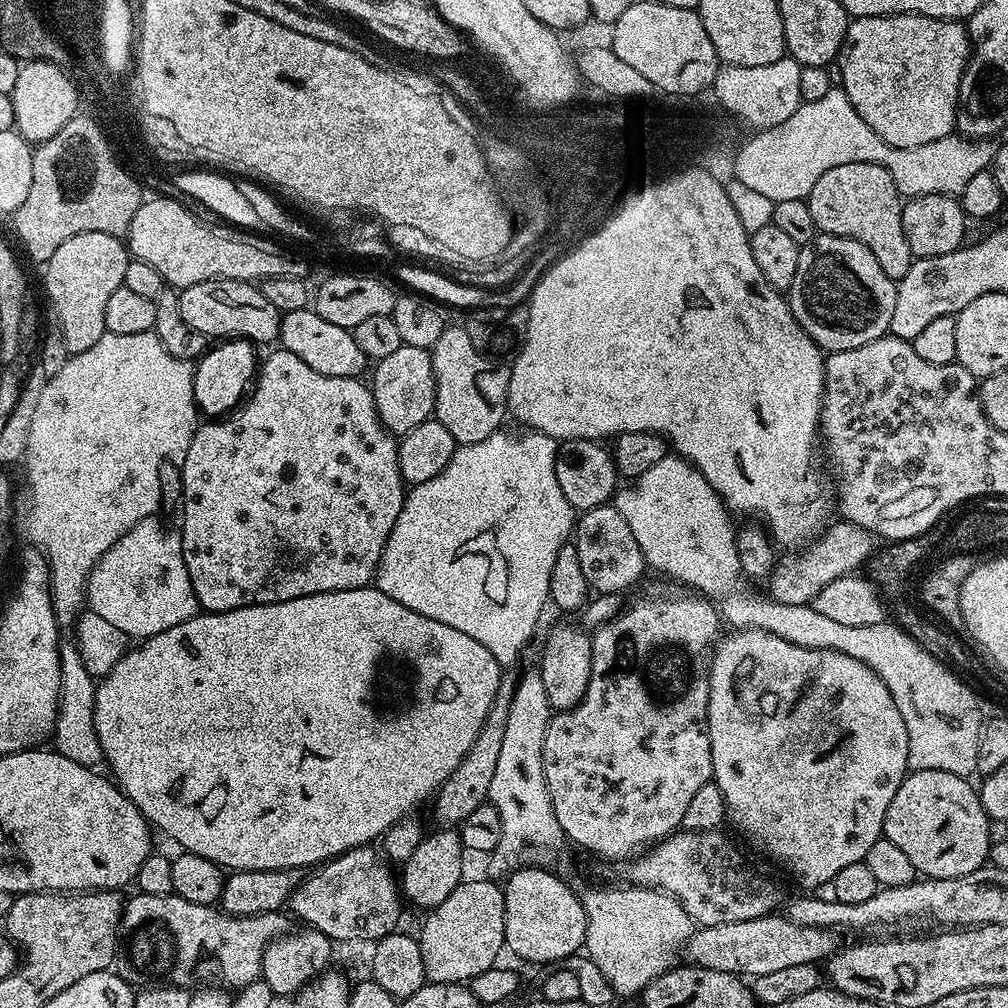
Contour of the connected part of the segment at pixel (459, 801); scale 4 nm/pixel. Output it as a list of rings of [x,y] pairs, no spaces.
[[[501,675],[492,709],[484,720],[478,738],[474,738],[474,746],[470,746],[466,758],[462,758],[458,770],[454,770],[454,774],[450,778],[446,778],[446,782],[440,785],[440,790],[434,797],[434,803],[436,803],[436,816],[440,819],[441,825],[459,826],[463,824],[466,818],[470,818],[473,810],[488,800],[490,782],[494,779],[494,766],[498,766],[498,754],[502,751],[502,734],[506,734],[508,707],[510,702],[514,702],[516,682],[515,675]]]

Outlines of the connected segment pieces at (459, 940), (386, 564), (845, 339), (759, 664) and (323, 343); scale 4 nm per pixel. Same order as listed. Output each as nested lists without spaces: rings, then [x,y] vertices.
[[[465,879],[438,907],[431,909],[418,931],[424,975],[434,984],[458,984],[470,982],[482,970],[490,970],[497,963],[500,951],[505,951],[504,942],[504,889],[495,879]]]
[[[507,430],[490,434],[482,442],[462,444],[456,447],[450,462],[430,482],[413,484],[407,489],[404,505],[398,514],[398,522],[394,530],[390,530],[390,538],[384,547],[380,564],[376,567],[375,587],[382,594],[394,598],[402,606],[422,614],[426,618],[434,618],[443,624],[454,626],[454,630],[462,630],[462,634],[470,634],[480,643],[481,648],[487,650],[502,666],[507,665],[507,660],[516,660],[528,648],[532,635],[536,632],[536,623],[544,612],[544,603],[549,603],[550,597],[550,570],[554,570],[554,558],[558,558],[558,550],[570,540],[570,509],[566,502],[566,494],[562,494],[562,486],[558,486],[556,473],[556,457],[558,455],[557,441],[550,436],[527,434],[528,436],[511,436]]]
[[[820,234],[809,244],[801,247],[800,257],[798,258],[798,270],[794,270],[794,282],[790,282],[786,299],[788,308],[794,314],[796,324],[800,329],[825,353],[831,354],[841,352],[842,350],[854,350],[854,346],[866,346],[866,342],[874,342],[878,337],[885,335],[891,329],[892,319],[894,318],[894,302],[896,301],[896,285],[897,281],[891,280],[886,272],[882,270],[882,266],[878,266],[878,258],[874,258],[874,254],[870,254],[870,250],[866,250],[866,246],[862,246],[862,242],[854,242],[850,238],[842,238],[841,236]]]
[[[757,628],[731,634],[721,637],[715,643],[709,660],[709,687],[722,686],[724,702],[724,706],[712,704],[708,707],[713,781],[722,790],[729,821],[732,820],[756,847],[786,868],[794,880],[799,876],[820,876],[823,885],[827,885],[824,876],[832,880],[843,867],[861,863],[867,850],[883,835],[885,812],[908,772],[911,736],[906,730],[905,719],[880,676],[875,675],[860,659],[828,649],[798,647],[780,636],[761,632]]]
[[[303,308],[293,312],[285,312],[280,317],[280,334],[278,337],[283,351],[294,354],[304,363],[305,368],[318,370],[320,376],[330,378],[359,377],[366,365],[362,350],[358,350],[358,342],[354,342],[351,331],[342,326],[334,326],[334,322],[326,322],[315,310]]]

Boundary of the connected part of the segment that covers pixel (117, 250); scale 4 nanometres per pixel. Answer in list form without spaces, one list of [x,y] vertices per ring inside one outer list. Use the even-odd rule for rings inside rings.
[[[87,232],[66,238],[66,242],[62,242],[62,246],[58,246],[43,265],[44,288],[56,311],[54,320],[60,325],[70,354],[90,350],[90,346],[94,346],[94,342],[108,331],[106,302],[114,290],[122,287],[129,259],[130,253],[121,237]]]

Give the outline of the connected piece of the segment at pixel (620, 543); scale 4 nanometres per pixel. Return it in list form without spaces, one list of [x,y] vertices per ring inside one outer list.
[[[619,507],[591,508],[579,519],[574,524],[574,543],[578,550],[578,563],[582,565],[582,574],[586,574],[589,589],[593,593],[626,591],[646,572],[646,565],[642,550],[638,550],[638,542],[634,542],[634,534],[630,534],[630,526],[626,526],[626,518]]]

